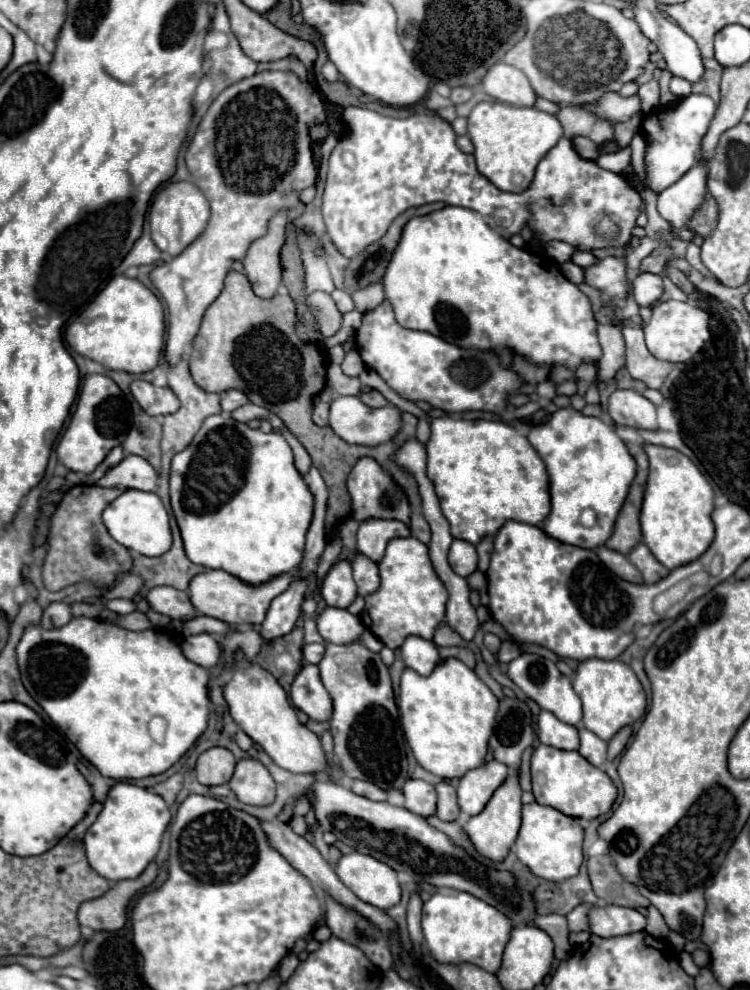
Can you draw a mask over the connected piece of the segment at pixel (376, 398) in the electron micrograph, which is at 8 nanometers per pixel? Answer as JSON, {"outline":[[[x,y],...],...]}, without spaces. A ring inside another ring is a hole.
{"outline":[[[370,389],[370,391],[362,393],[360,401],[364,405],[368,405],[368,407],[384,407],[384,405],[388,405],[388,401],[384,399],[384,395],[380,391],[376,391],[376,389]]]}

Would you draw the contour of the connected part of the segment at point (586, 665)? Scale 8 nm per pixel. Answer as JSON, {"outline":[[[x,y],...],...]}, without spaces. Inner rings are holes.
{"outline":[[[620,659],[582,661],[574,677],[574,691],[582,699],[584,727],[588,731],[594,731],[600,739],[606,739],[606,741],[610,741],[624,725],[636,723],[646,713],[646,693],[636,673]]]}

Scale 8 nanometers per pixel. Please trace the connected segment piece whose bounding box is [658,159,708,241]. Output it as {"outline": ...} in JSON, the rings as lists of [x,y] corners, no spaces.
{"outline":[[[700,159],[678,183],[674,183],[674,187],[668,187],[662,195],[658,195],[658,213],[684,241],[692,241],[696,235],[688,223],[704,201],[706,177],[708,163]]]}

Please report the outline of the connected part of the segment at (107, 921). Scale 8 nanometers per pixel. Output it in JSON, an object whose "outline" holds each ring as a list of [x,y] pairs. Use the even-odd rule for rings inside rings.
{"outline":[[[150,865],[134,881],[118,881],[102,899],[92,899],[80,905],[78,921],[94,931],[118,931],[126,925],[126,909],[130,899],[150,885],[156,877],[156,867]]]}

